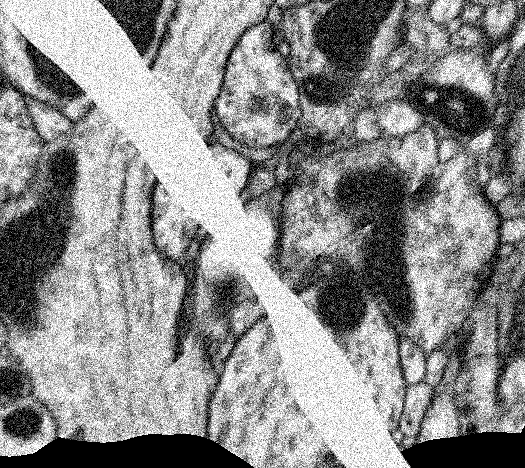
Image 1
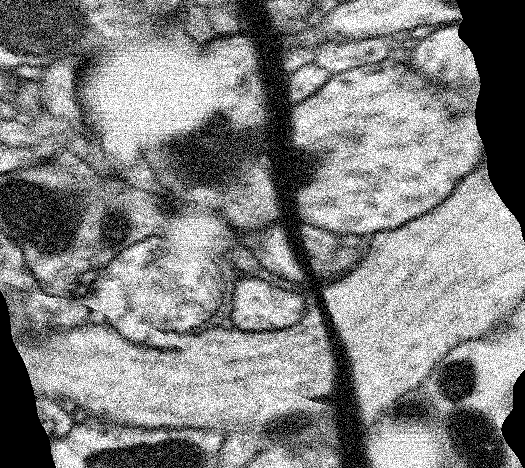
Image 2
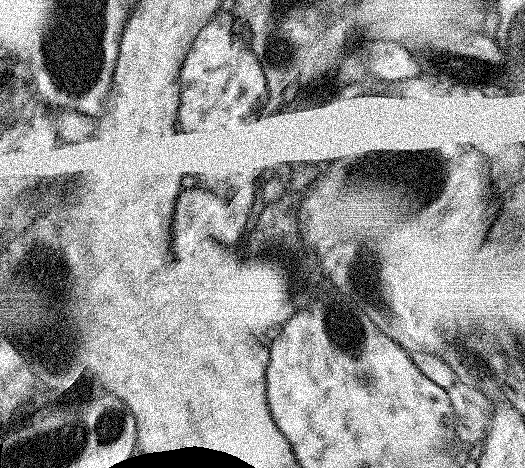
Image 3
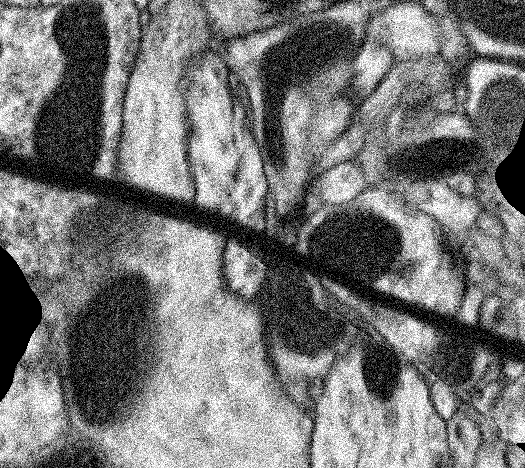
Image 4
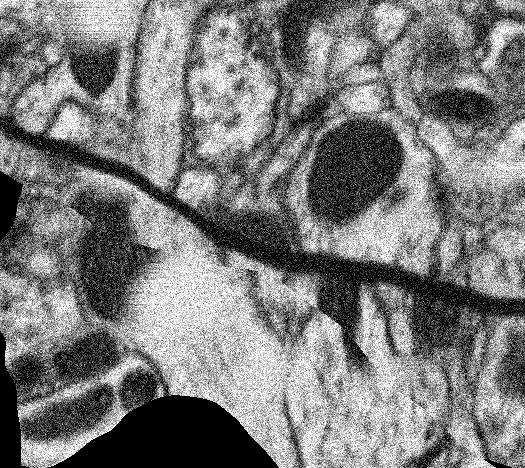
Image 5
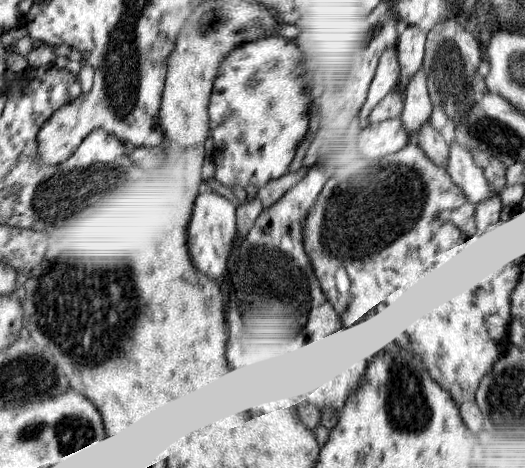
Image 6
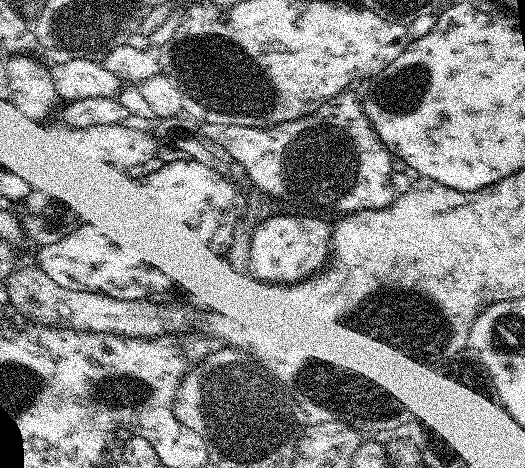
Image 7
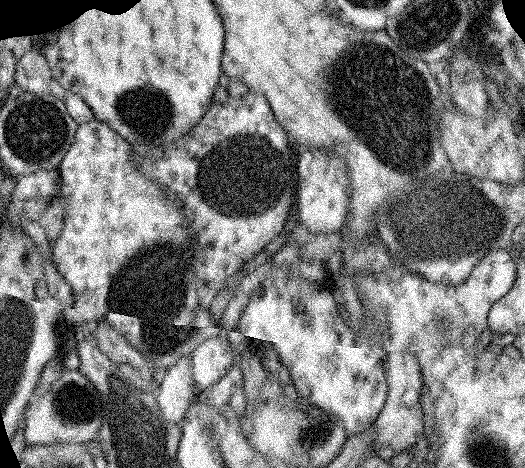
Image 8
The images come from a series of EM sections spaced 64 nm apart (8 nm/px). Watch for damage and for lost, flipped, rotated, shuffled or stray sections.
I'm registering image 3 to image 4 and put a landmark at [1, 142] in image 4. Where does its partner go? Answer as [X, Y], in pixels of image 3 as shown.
[11, 54]

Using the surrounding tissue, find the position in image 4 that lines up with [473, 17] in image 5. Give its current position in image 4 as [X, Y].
[451, 57]

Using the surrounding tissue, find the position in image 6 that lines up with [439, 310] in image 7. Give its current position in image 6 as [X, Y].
[113, 369]

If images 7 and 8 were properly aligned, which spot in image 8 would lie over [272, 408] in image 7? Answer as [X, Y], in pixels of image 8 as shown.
[442, 199]

